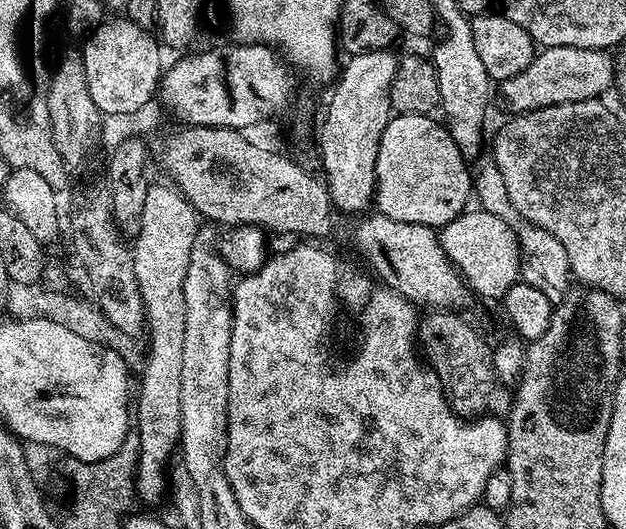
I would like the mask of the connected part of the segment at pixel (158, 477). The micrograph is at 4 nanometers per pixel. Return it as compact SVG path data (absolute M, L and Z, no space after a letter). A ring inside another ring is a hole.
M150 183L147 198L143 202L143 218L139 234L132 241L135 282L139 286L141 301L145 307L145 328L149 332L149 353L145 356L145 365L141 368L141 393L135 396L135 429L139 434L141 449L138 452L135 490L145 500L157 500L167 492L167 468L165 463L169 455L174 454L181 438L181 415L179 414L179 381L183 370L183 326L185 325L185 307L183 306L183 278L187 278L187 262L195 246L199 214L187 202L187 198L178 190L176 184Z

